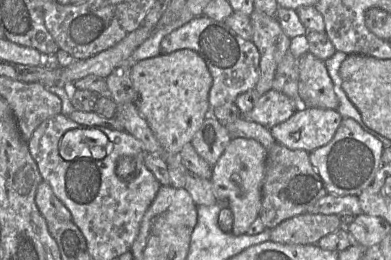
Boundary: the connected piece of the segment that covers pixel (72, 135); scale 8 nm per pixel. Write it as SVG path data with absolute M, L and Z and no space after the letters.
M88 127L68 130L62 136L58 148L61 158L66 161L77 158L99 160L112 151L113 144L103 132Z

